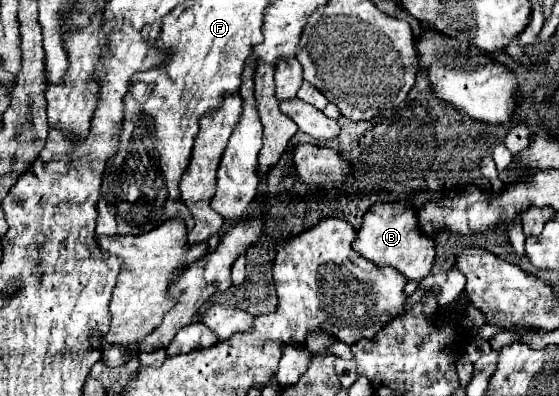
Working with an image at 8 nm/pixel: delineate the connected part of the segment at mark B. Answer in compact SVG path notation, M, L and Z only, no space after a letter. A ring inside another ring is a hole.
M406 200L378 202L364 214L364 224L354 240L354 250L374 262L376 266L394 266L408 280L422 280L430 274L436 256L434 238L424 234L418 224L418 212L414 204Z

